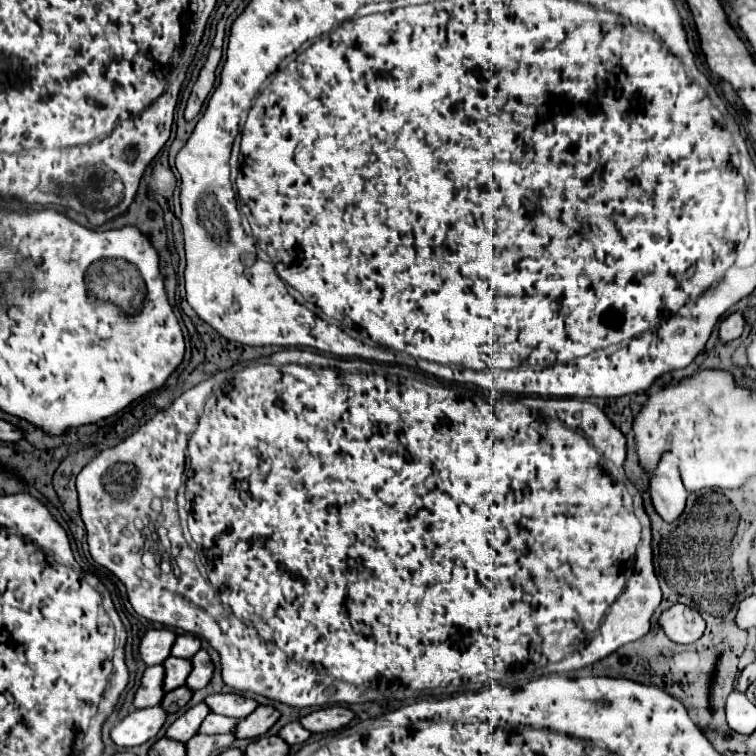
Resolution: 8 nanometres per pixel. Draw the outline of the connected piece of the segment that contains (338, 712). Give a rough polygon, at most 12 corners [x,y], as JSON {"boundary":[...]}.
{"boundary":[[334,705],[312,711],[300,723],[312,733],[348,725],[354,711]]}

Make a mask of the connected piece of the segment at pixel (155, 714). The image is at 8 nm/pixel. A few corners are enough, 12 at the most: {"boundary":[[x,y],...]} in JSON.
{"boundary":[[156,705],[136,709],[114,729],[120,747],[156,737],[166,711]]}

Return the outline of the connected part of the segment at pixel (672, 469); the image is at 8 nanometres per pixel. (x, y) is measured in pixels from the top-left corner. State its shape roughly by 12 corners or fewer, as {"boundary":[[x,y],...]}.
{"boundary":[[672,453],[650,479],[654,509],[666,523],[684,513],[688,495]]}

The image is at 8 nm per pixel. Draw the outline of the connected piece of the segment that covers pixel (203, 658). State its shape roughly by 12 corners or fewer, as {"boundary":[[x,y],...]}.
{"boundary":[[208,651],[192,657],[186,685],[192,691],[206,687],[214,673]]}

